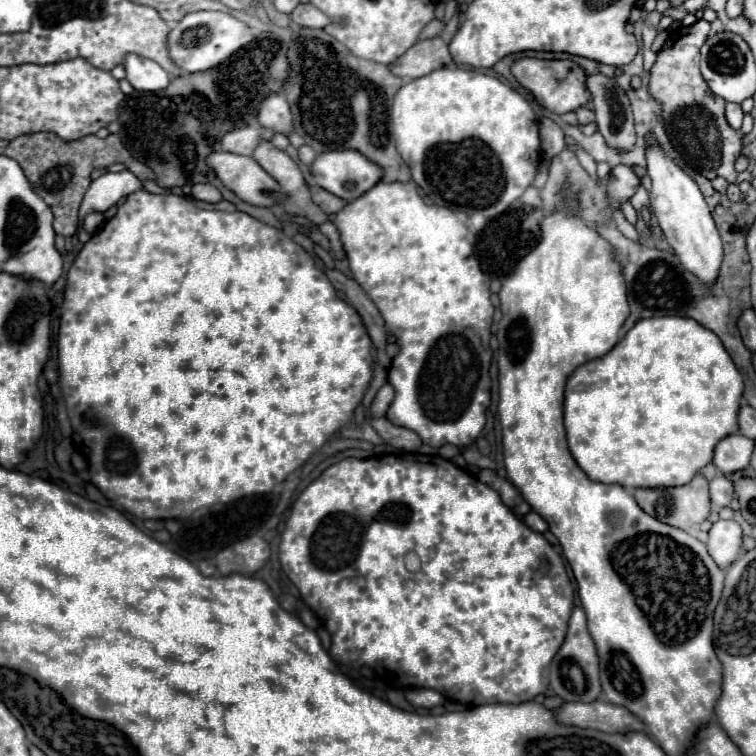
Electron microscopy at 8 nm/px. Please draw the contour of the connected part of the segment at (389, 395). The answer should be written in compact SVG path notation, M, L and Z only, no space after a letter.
M385 383L385 385L377 391L377 395L375 395L375 399L373 399L371 407L369 407L369 415L371 415L371 417L383 417L383 415L387 413L387 407L391 405L391 399L393 399L393 397L395 397L393 387L391 387L389 383Z

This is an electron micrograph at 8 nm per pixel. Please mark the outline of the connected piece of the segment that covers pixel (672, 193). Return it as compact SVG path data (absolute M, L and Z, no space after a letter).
M649 141L647 173L651 177L651 211L655 213L667 243L689 273L693 273L703 285L713 285L719 275L723 245L697 183L681 171L673 159L657 147L655 141Z

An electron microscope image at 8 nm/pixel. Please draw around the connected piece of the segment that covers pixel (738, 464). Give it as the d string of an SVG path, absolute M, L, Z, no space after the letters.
M735 433L725 437L723 441L719 441L719 445L715 447L715 455L713 455L713 463L717 465L717 469L723 475L731 475L735 471L743 471L749 467L751 455L755 449L755 441Z

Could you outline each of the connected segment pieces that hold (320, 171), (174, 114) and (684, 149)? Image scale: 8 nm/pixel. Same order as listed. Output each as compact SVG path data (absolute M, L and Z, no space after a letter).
M327 151L311 165L311 175L325 191L353 201L369 191L383 175L375 163L367 163L359 151Z
M257 39L209 71L175 77L175 81L167 87L177 89L175 95L169 91L133 91L119 107L119 137L135 159L153 169L157 185L183 187L187 183L209 183L217 187L227 201L235 203L239 211L281 229L281 223L275 219L271 209L249 205L241 201L233 191L223 187L223 183L219 183L215 173L207 167L205 157L211 151L221 149L221 137L231 127L237 129L243 125L255 125L261 101L271 93L281 93L283 85L287 83L287 75L287 43L279 39Z
M699 19L695 25L679 27L675 31L689 33L669 35L667 45L659 51L657 61L651 67L649 93L661 103L661 115L665 121L667 135L677 153L685 159L685 163L707 179L725 177L729 183L735 183L737 173L733 169L733 163L741 155L741 133L727 123L725 101L711 93L707 81L699 71L699 49L709 35L709 23Z

